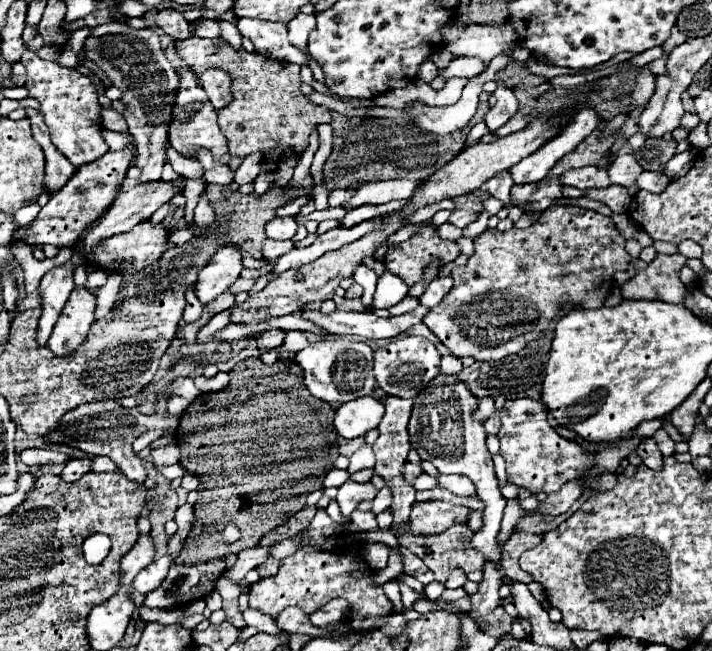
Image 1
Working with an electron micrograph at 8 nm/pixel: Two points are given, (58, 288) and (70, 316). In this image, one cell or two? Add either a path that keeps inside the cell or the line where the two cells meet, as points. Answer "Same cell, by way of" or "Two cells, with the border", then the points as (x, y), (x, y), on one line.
Two cells, with the border (47, 345), (53, 327), (59, 320), (61, 311), (65, 308), (65, 303), (69, 300), (76, 286)

